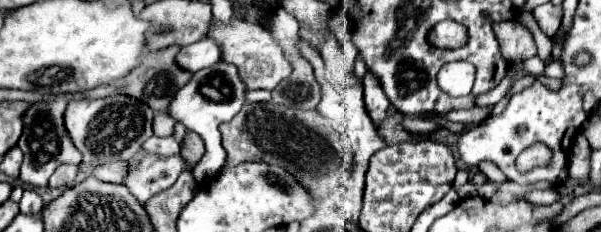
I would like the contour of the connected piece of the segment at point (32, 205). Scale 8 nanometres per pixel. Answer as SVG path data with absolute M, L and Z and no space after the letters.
M28 186L28 188L24 190L22 200L20 200L20 212L28 214L28 212L38 212L38 210L42 210L42 208L44 208L44 202L42 202L40 194L38 194L34 188Z

